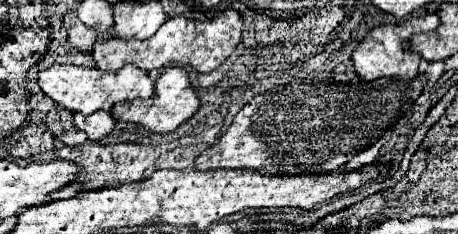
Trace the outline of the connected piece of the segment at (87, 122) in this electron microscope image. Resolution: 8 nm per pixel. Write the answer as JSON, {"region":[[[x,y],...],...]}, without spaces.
{"region":[[[96,111],[90,117],[86,117],[82,113],[74,113],[74,125],[76,125],[76,129],[84,131],[88,135],[88,139],[96,141],[114,129],[114,119],[108,111]]]}

